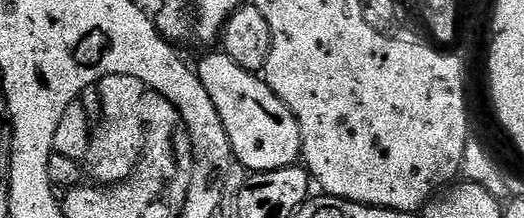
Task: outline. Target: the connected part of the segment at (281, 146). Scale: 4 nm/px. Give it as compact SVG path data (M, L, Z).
M213 52L202 53L205 55L202 56L201 63L196 63L195 69L203 88L207 88L207 96L211 96L211 104L215 104L215 108L219 112L219 120L223 120L223 128L231 140L234 159L240 165L242 162L247 168L246 171L249 172L282 170L288 166L298 165L301 158L301 133L299 124L293 113L287 108L287 104L283 104L283 100L279 100L279 96L275 96L275 92L271 92L264 77L247 72L247 68L239 68L239 64L235 64L235 60L231 60L229 54L209 53Z

